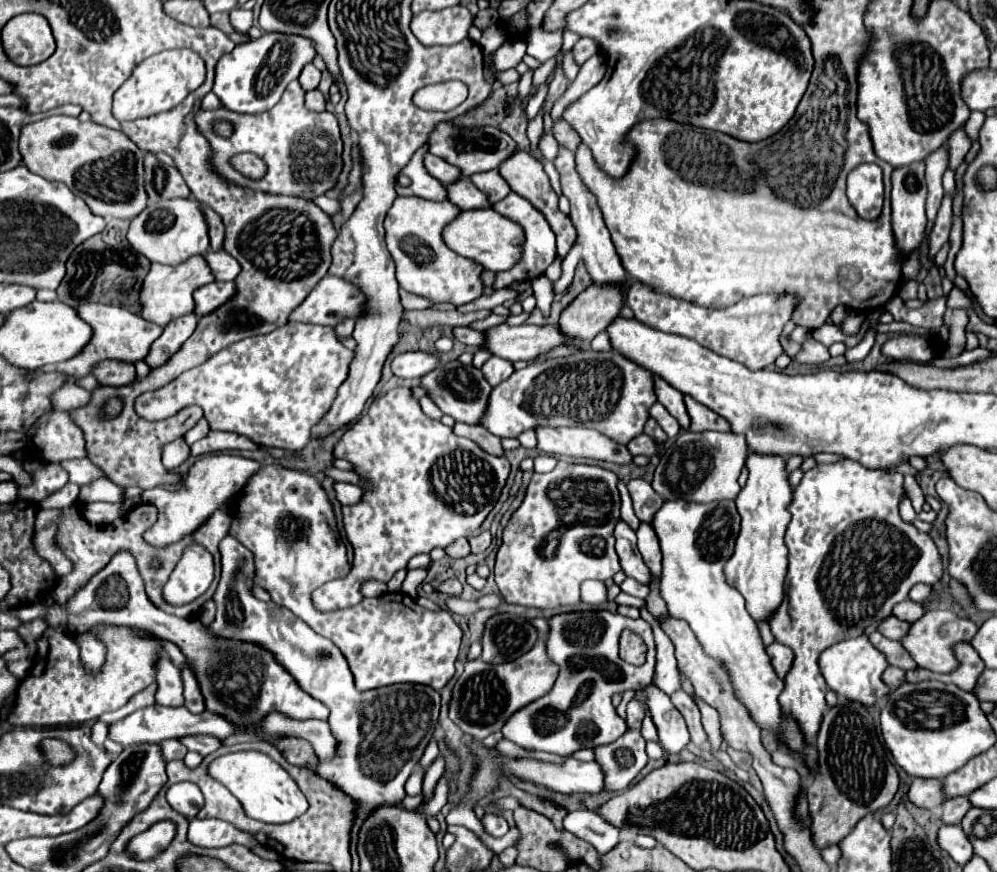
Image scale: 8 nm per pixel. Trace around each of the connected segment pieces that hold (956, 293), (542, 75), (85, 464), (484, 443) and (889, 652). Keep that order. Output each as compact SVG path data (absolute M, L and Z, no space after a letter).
M953 287L953 291L947 297L947 307L951 307L951 309L971 309L971 301L963 291Z
M549 59L549 61L545 61L539 69L535 69L535 73L533 73L533 89L539 89L539 85L541 85L541 83L547 79L547 75L551 73L553 65L555 65L555 59Z
M71 459L71 461L63 461L63 467L69 473L69 483L77 483L77 485L87 485L95 479L107 477L103 475L103 471L99 467L95 467L95 463L91 463L89 459Z
M455 423L453 427L455 435L459 437L467 437L471 441L475 441L483 451L487 451L489 455L497 455L501 457L503 455L503 447L501 447L501 439L491 435L485 427L479 427L479 425L465 425L465 423Z
M871 633L869 635L869 641L875 649L883 651L885 659L889 665L895 665L895 667L901 667L901 669L915 669L915 661L911 659L911 655L903 649L903 645L899 641L891 641L887 637L883 637L881 633Z

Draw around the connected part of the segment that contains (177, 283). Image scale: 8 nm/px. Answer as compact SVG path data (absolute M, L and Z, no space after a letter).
M195 255L191 259L187 259L185 263L179 263L175 267L171 265L159 265L153 263L147 277L143 279L143 287L139 291L139 301L143 307L143 319L151 321L159 327L165 327L171 319L177 319L185 313L193 311L193 291L211 283L215 277L207 265L207 261L201 255Z

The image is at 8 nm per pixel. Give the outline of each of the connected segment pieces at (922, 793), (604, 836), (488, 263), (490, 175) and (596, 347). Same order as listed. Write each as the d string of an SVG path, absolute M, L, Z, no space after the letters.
M913 779L907 791L907 797L913 805L933 809L939 807L945 797L941 793L941 781L937 779Z
M571 811L563 819L563 829L591 843L599 855L611 851L619 843L619 829L603 821L595 811Z
M491 207L471 209L471 211L461 211L455 217L455 221L451 221L443 229L443 241L455 253L465 255L467 259L473 259L475 263L481 263L489 271L507 271L521 257L523 229L517 223L513 223L511 219L495 213Z
M497 171L475 173L475 175L471 175L471 181L475 183L475 187L479 187L479 189L487 195L487 199L489 199L491 205L493 205L495 201L503 199L503 197L511 191L509 185L503 181L503 177L501 177Z
M605 332L599 333L591 342L591 348L594 351L611 351L612 347L608 334Z

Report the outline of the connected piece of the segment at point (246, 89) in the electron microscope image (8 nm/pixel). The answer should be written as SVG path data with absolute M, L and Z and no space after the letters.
M263 33L259 39L249 39L225 53L215 67L213 93L219 101L237 113L265 113L283 95L285 87L295 81L307 63L317 57L315 43L303 35Z

